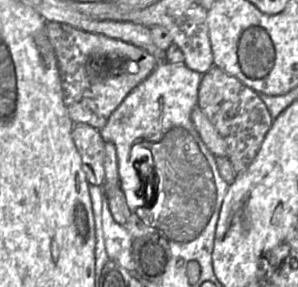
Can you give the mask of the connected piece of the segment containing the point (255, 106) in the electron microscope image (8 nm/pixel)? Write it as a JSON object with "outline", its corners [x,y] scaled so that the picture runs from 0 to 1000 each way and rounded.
{"outline":[[[718,226],[678,261],[664,369],[758,491],[765,551],[792,603],[819,599],[856,554],[916,429],[889,359],[859,317]]]}

